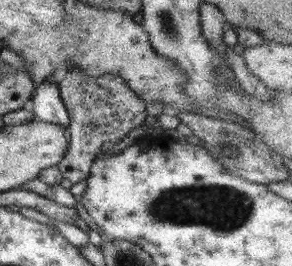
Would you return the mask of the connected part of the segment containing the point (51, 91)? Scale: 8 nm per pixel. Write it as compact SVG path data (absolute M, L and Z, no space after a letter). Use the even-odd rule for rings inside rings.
M43 81L35 84L33 99L28 108L34 113L34 119L37 121L57 123L65 129L69 126L68 109L61 99L57 83Z

